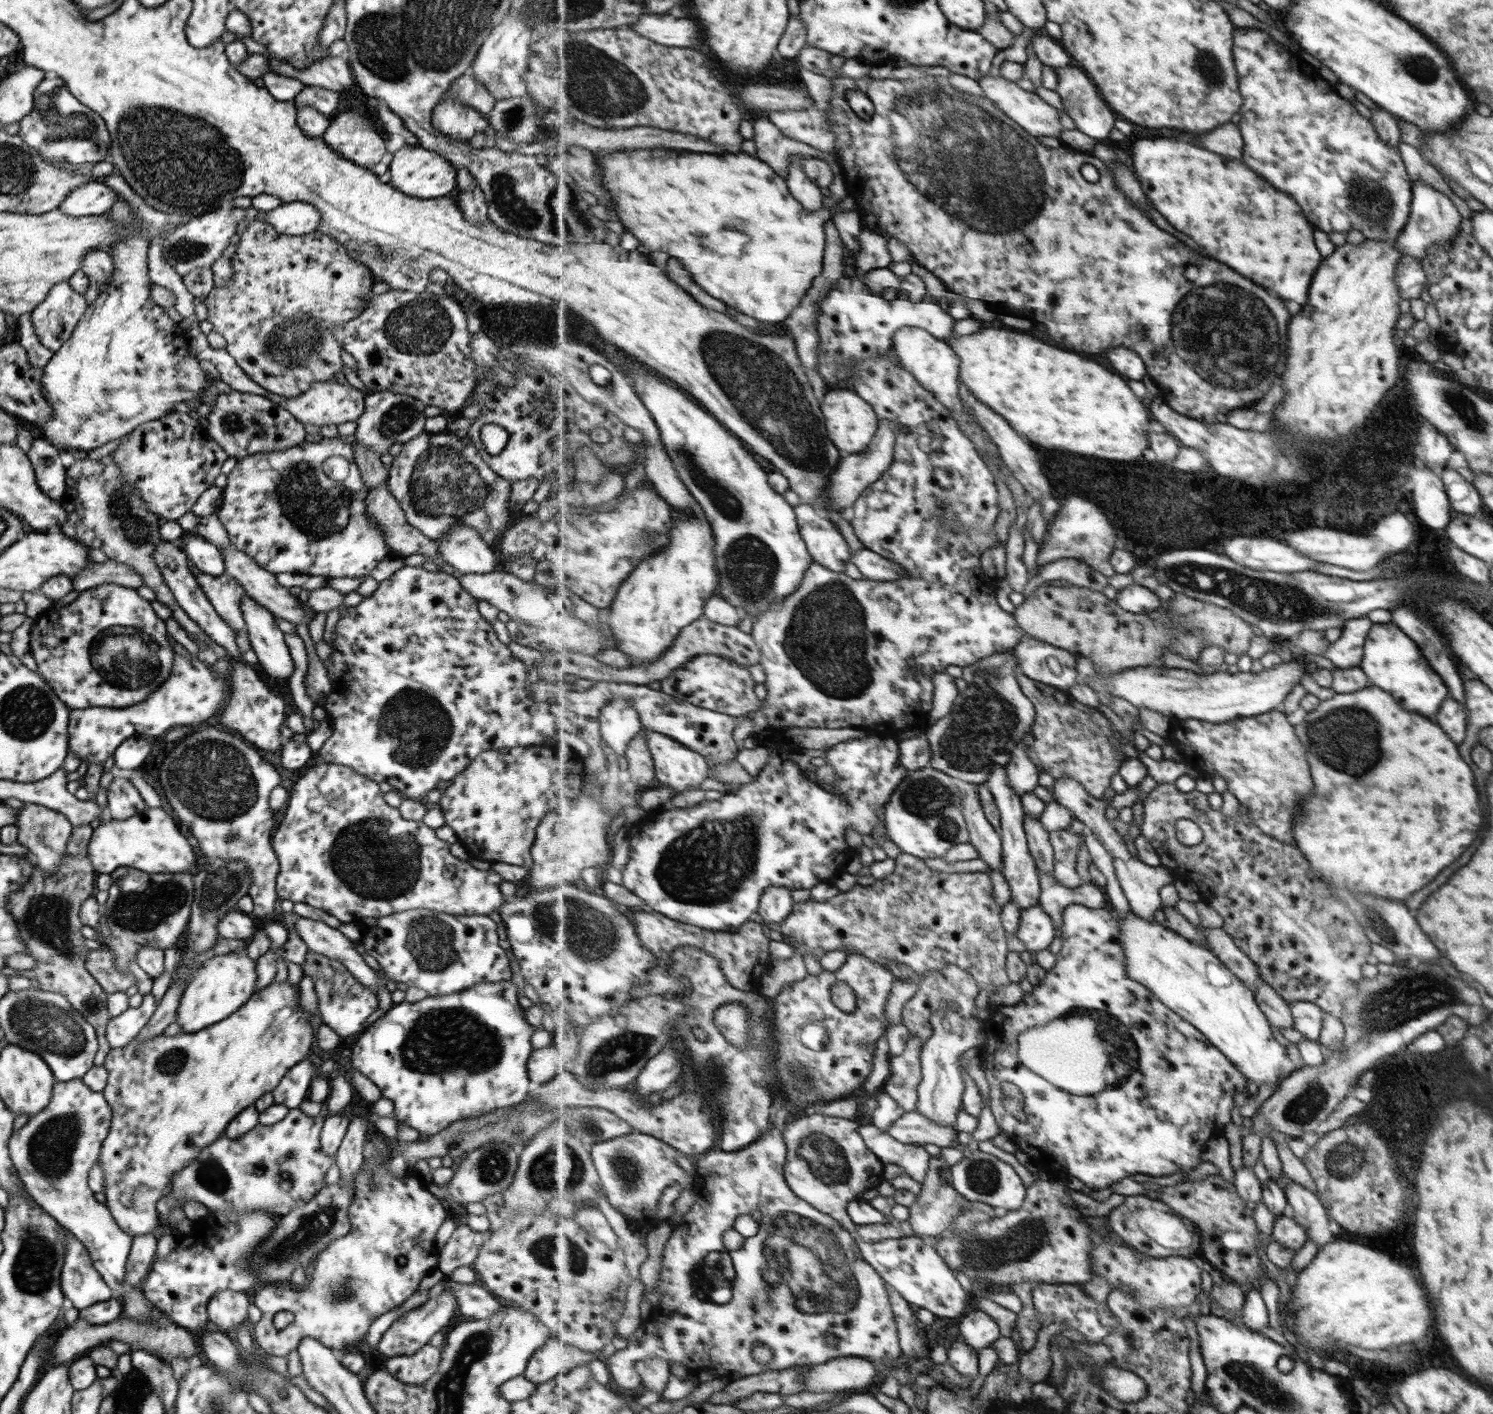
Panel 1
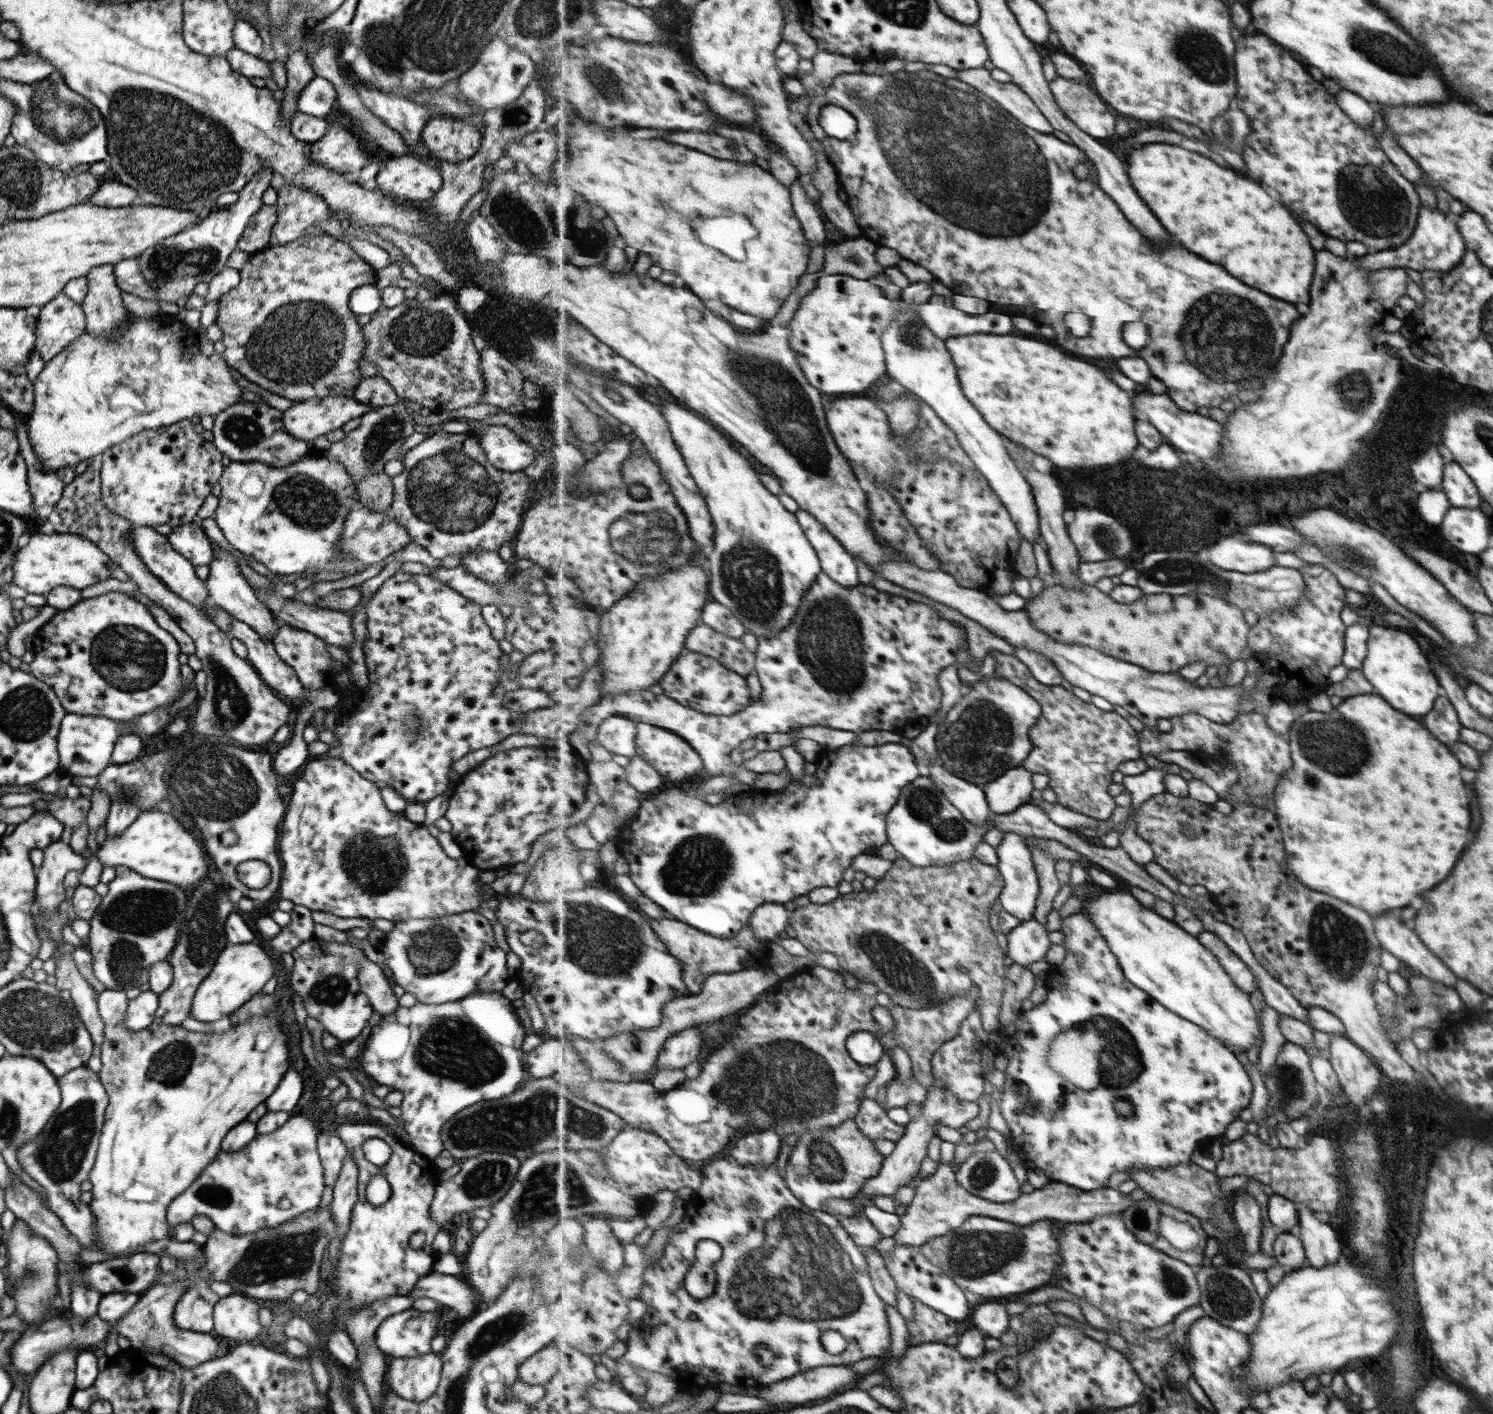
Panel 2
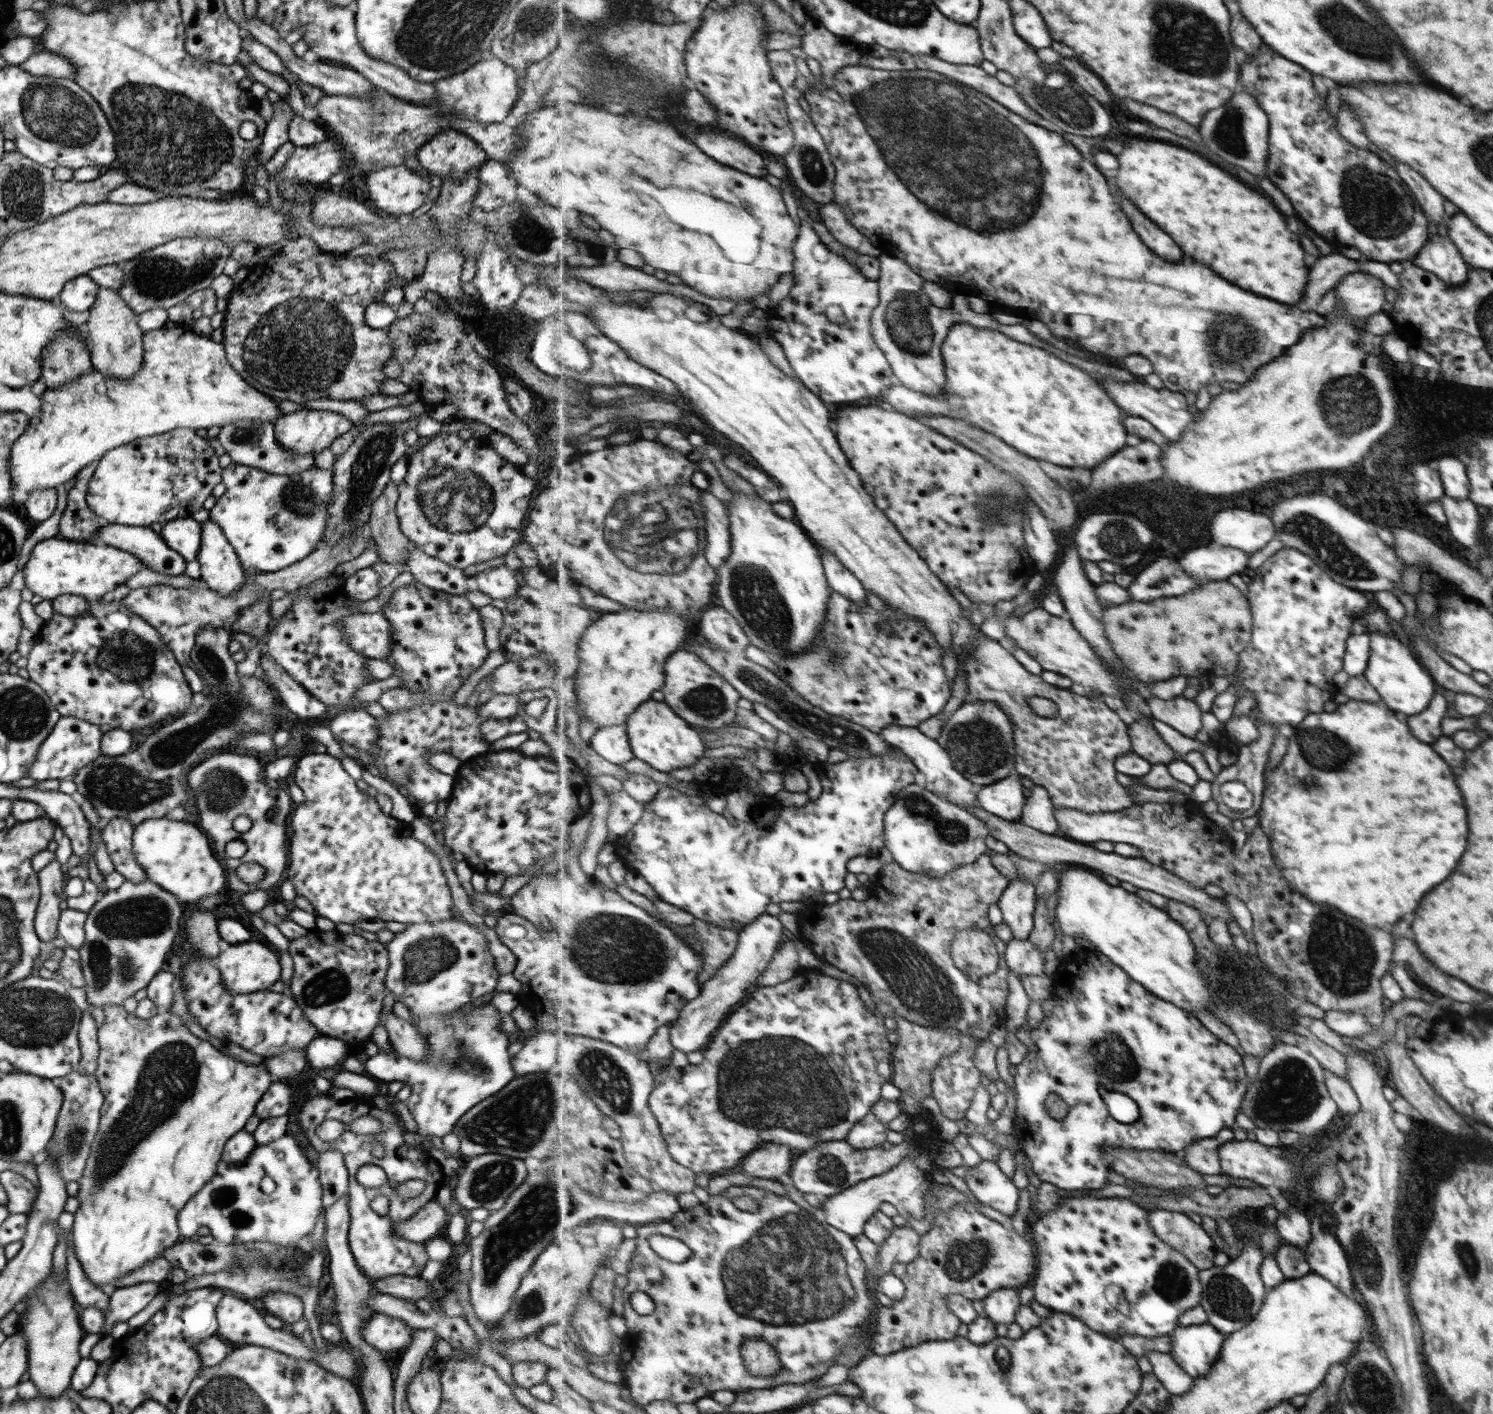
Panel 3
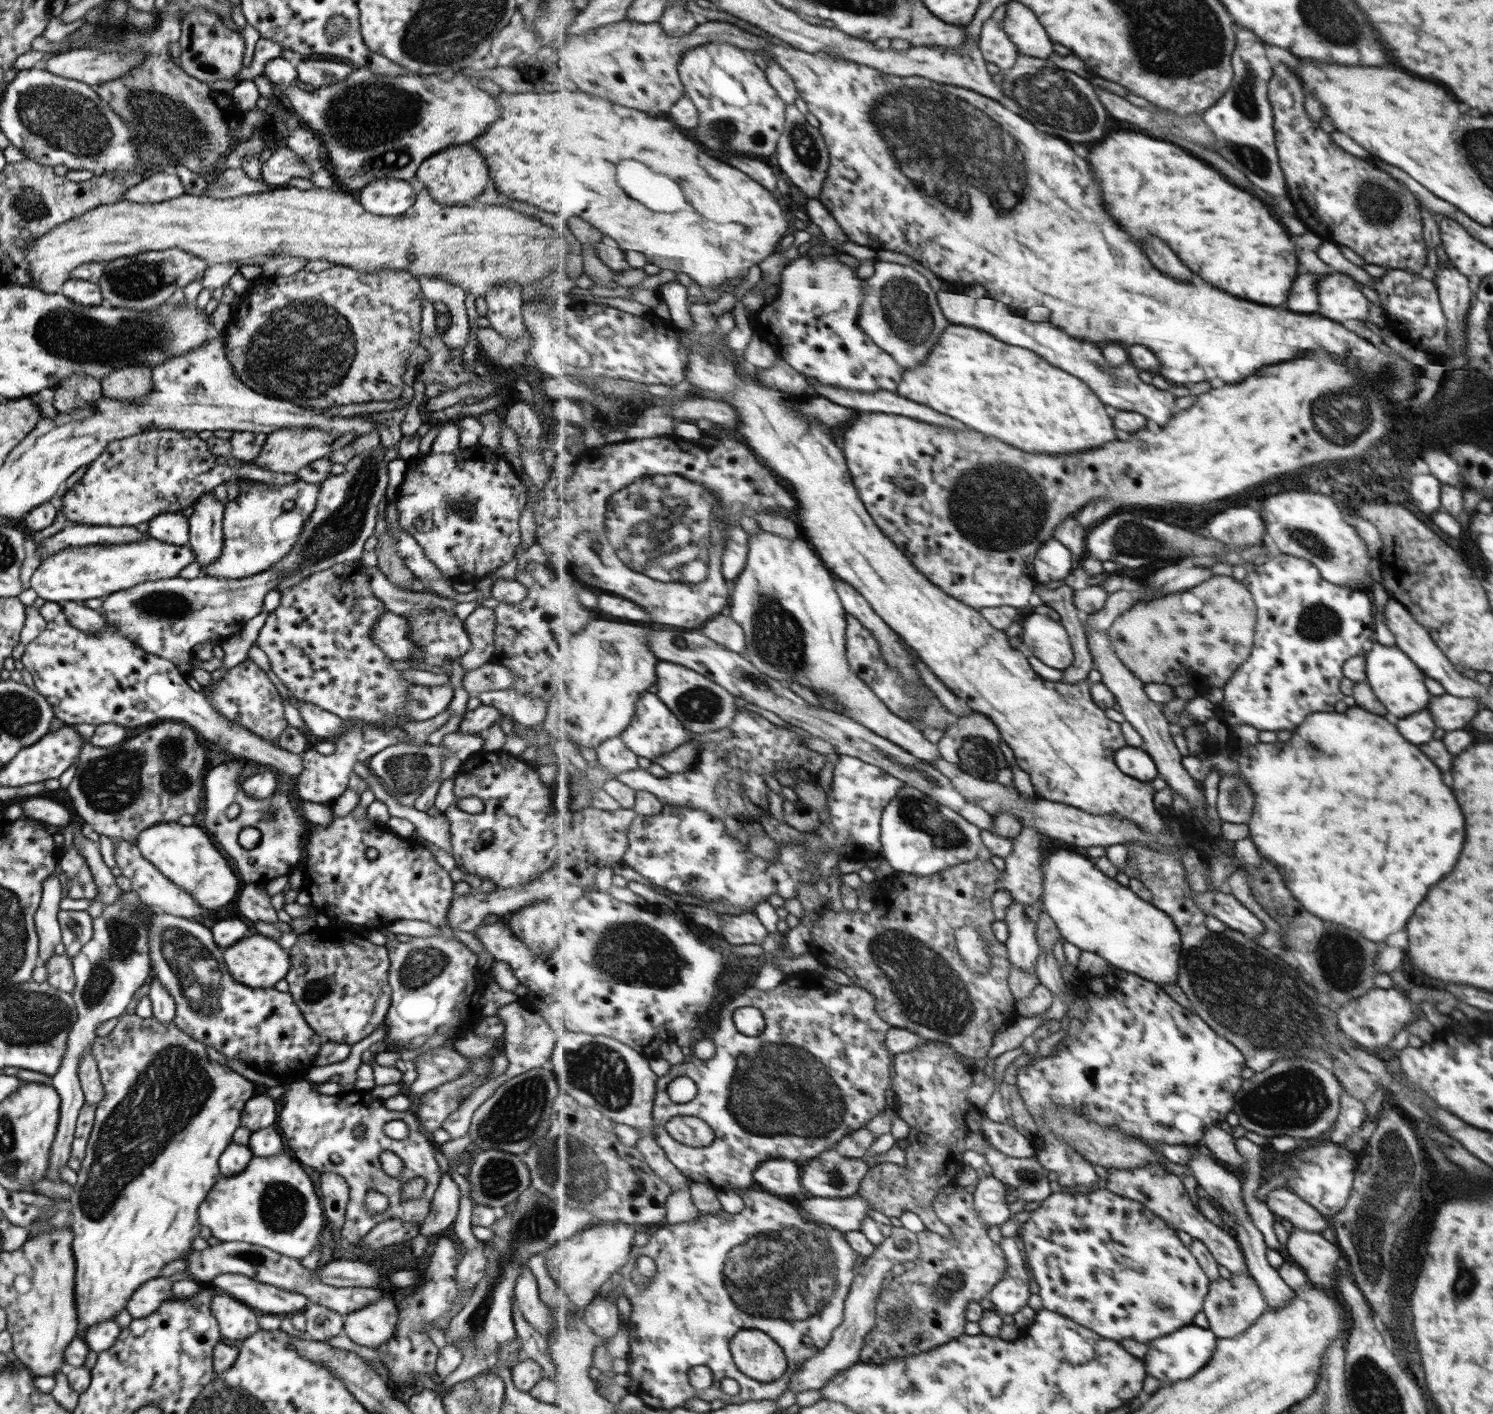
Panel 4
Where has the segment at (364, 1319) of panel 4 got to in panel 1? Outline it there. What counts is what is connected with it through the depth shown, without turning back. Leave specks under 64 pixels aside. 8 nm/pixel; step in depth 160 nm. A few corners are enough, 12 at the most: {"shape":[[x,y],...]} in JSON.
{"shape":[[454,1292],[401,1313],[375,1352],[411,1356],[447,1326]]}

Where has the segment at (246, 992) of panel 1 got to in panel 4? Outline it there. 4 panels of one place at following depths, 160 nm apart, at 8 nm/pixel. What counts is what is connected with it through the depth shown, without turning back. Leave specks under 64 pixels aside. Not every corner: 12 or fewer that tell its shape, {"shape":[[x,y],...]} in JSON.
{"shape":[[259,933],[226,947],[231,978],[271,988],[287,974],[288,953]]}

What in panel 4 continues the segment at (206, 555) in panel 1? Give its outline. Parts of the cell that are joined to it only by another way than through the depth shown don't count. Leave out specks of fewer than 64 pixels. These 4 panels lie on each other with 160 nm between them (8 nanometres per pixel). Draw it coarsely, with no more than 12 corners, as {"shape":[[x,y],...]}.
{"shape":[[161,513],[147,521],[155,540],[188,544],[187,517]]}

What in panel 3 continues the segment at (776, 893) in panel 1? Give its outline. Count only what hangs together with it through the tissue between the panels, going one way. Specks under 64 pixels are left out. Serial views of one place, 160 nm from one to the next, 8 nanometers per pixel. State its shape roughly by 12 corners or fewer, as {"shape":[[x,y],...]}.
{"shape":[[766,912],[671,1023],[669,1049],[697,1052],[746,1000],[784,940]]}

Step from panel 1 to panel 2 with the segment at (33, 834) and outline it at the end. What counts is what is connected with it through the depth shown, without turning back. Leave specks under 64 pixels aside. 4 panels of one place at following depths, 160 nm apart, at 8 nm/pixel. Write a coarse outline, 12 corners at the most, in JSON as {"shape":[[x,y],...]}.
{"shape":[[59,839],[35,868],[34,900],[51,917],[64,900],[69,871],[86,860]]}

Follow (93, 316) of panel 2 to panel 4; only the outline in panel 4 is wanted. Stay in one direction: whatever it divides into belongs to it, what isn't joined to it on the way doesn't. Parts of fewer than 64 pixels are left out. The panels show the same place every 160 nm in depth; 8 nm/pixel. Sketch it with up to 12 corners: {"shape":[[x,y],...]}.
{"shape":[[129,364],[100,378],[102,396],[138,402],[152,390],[152,369]]}

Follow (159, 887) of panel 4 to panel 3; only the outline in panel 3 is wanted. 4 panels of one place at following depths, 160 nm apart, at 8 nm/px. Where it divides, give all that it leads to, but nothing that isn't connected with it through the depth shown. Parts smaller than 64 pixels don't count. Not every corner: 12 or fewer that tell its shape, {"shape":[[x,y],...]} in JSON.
{"shape":[[128,820],[104,822],[100,838],[114,870],[135,884],[147,878],[132,851]]}

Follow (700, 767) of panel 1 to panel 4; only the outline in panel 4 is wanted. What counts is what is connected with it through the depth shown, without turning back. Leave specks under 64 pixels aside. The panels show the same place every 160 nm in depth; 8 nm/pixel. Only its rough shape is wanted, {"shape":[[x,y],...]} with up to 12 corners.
{"shape":[[645,691],[621,737],[653,761],[693,733]]}

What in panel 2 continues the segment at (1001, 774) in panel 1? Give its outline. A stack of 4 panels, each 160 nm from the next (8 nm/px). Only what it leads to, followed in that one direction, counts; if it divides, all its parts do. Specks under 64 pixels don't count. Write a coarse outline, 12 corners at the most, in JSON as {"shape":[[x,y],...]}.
{"shape":[[1007,832],[995,850],[1003,910],[1034,919],[1040,878],[1026,837]]}

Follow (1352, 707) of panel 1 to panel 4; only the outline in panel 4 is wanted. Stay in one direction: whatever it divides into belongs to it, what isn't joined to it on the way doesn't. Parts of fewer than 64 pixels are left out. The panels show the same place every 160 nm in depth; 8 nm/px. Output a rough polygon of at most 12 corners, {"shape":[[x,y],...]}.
{"shape":[[1361,708],[1183,756],[1237,775],[1258,854],[1373,942],[1457,862],[1463,816]]}

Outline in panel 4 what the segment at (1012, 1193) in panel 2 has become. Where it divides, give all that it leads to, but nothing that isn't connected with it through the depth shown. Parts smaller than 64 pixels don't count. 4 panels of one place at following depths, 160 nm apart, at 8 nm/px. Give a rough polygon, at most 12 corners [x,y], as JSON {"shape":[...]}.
{"shape":[[990,1172],[977,1182],[976,1211],[989,1227],[1013,1216],[1009,1186]]}

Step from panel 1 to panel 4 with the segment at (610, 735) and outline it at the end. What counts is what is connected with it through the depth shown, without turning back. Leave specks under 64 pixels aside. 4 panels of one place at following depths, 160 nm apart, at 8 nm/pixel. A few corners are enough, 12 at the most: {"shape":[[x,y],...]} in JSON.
{"shape":[[621,736],[592,755],[611,778],[638,768],[638,754]]}

